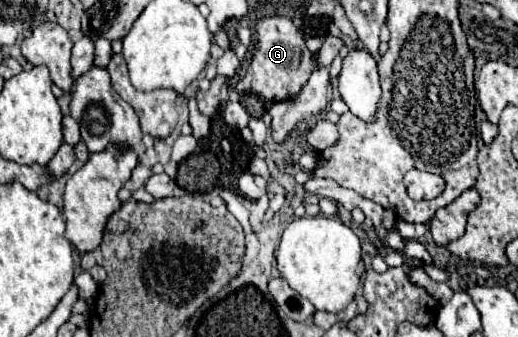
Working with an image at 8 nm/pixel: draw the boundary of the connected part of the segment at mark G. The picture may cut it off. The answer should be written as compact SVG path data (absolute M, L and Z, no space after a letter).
M266 17L256 25L256 49L252 51L250 67L246 75L238 81L236 91L252 91L266 101L284 101L288 97L294 97L306 79L310 77L312 69L316 67L314 55L304 45L302 31L288 19L288 17Z

